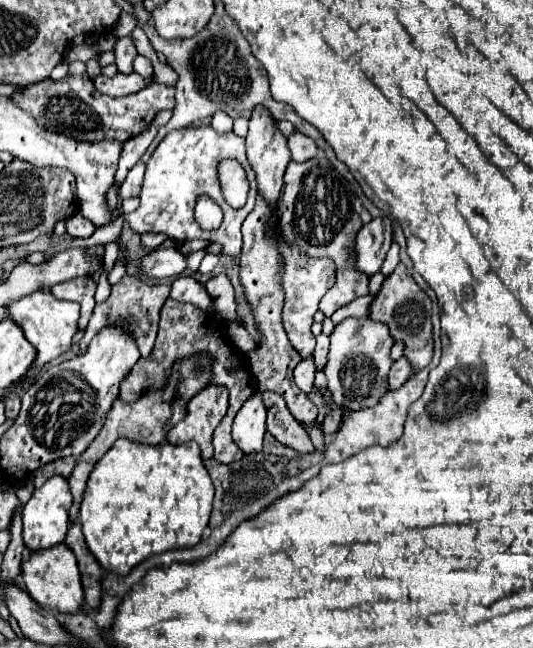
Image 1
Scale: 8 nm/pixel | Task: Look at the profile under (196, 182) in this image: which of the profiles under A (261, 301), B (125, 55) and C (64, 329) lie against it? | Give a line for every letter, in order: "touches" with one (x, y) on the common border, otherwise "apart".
A: touches (243, 223)
B: apart
C: apart

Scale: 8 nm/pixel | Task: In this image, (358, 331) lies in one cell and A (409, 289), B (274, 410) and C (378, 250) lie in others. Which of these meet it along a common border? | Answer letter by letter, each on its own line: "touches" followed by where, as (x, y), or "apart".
A: touches (387, 326)
B: apart
C: apart

